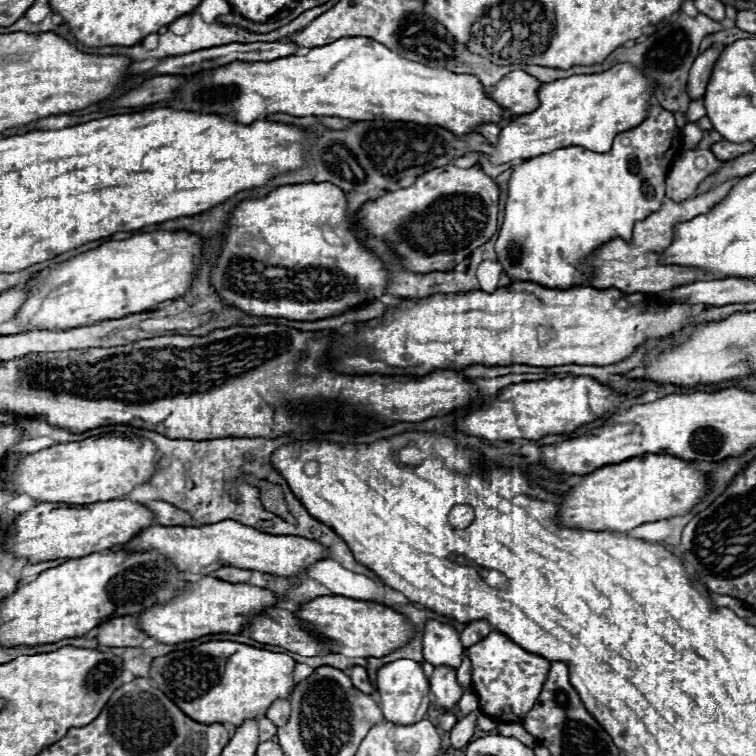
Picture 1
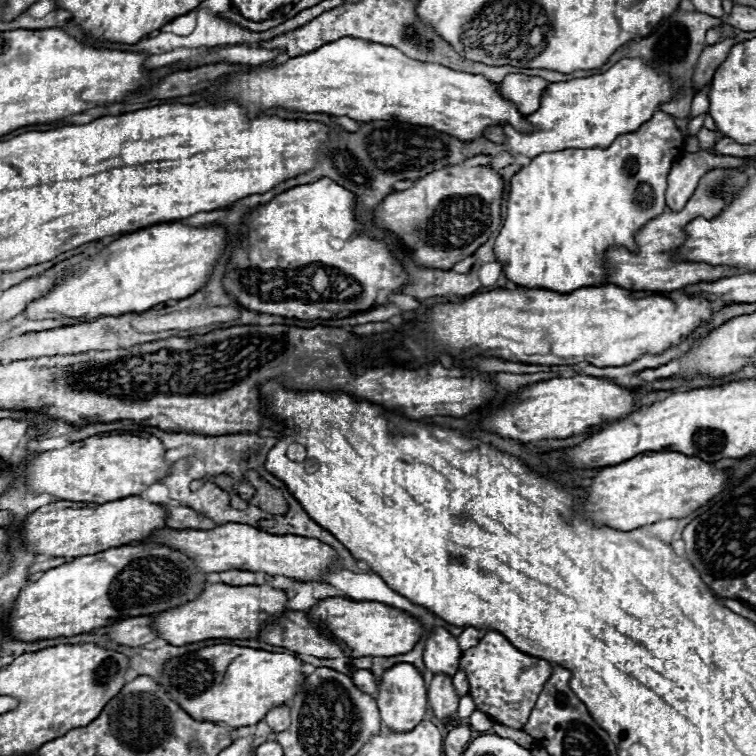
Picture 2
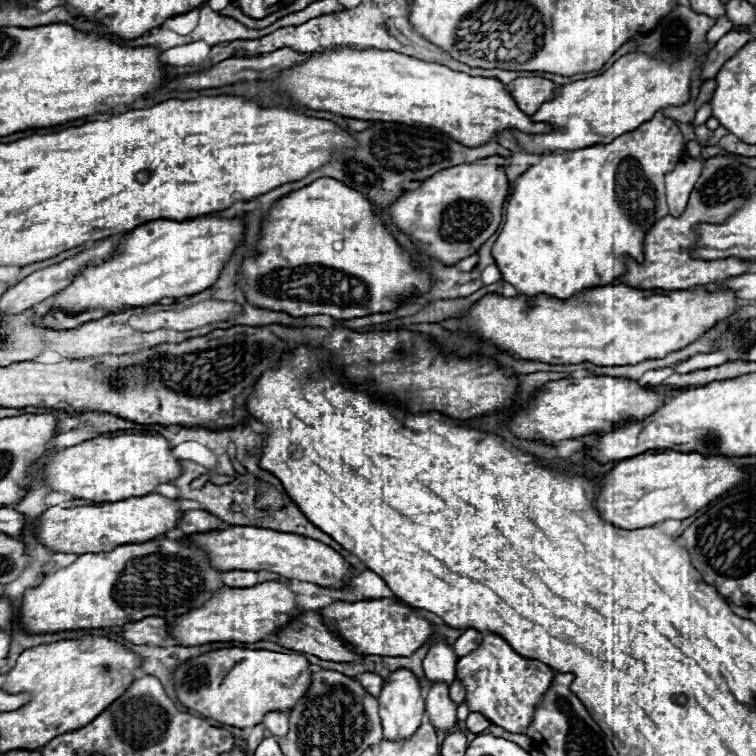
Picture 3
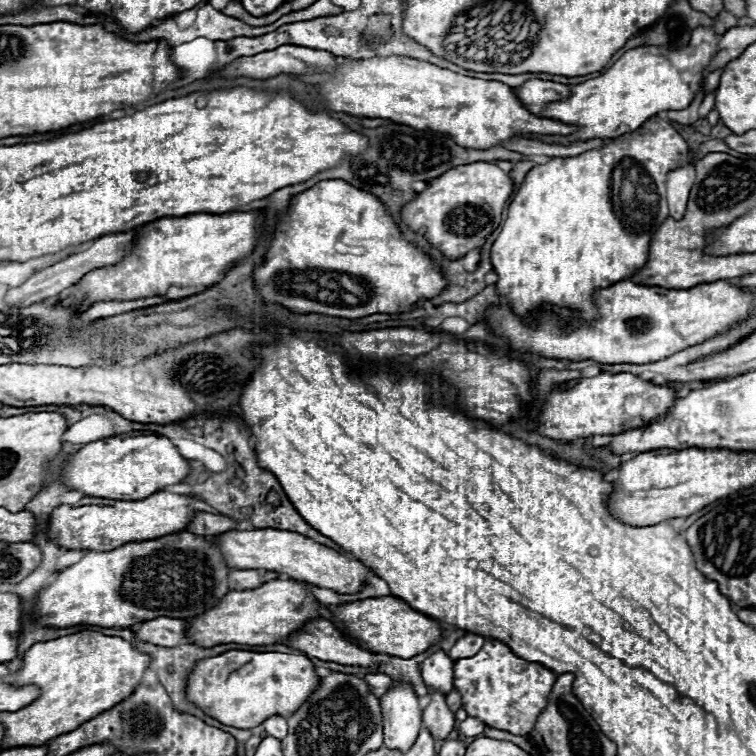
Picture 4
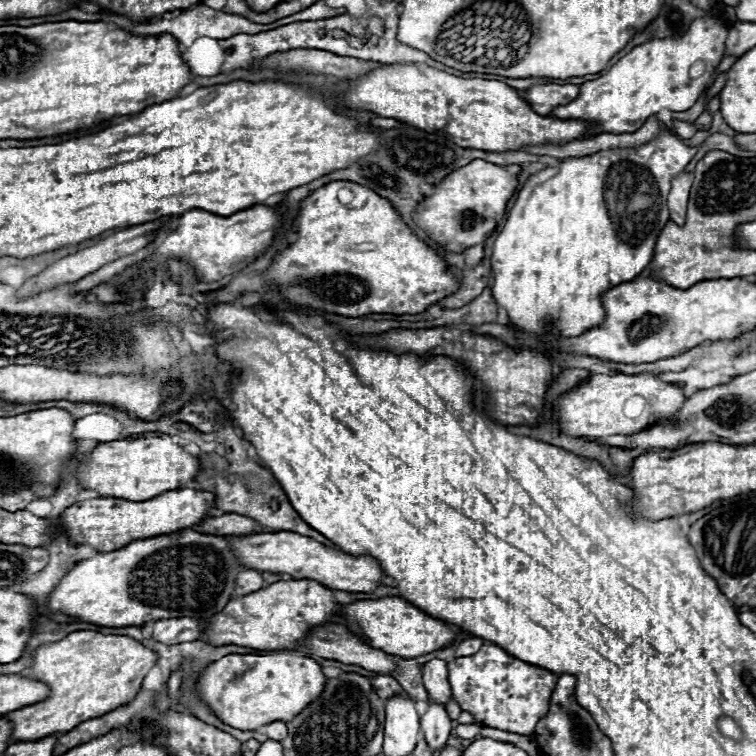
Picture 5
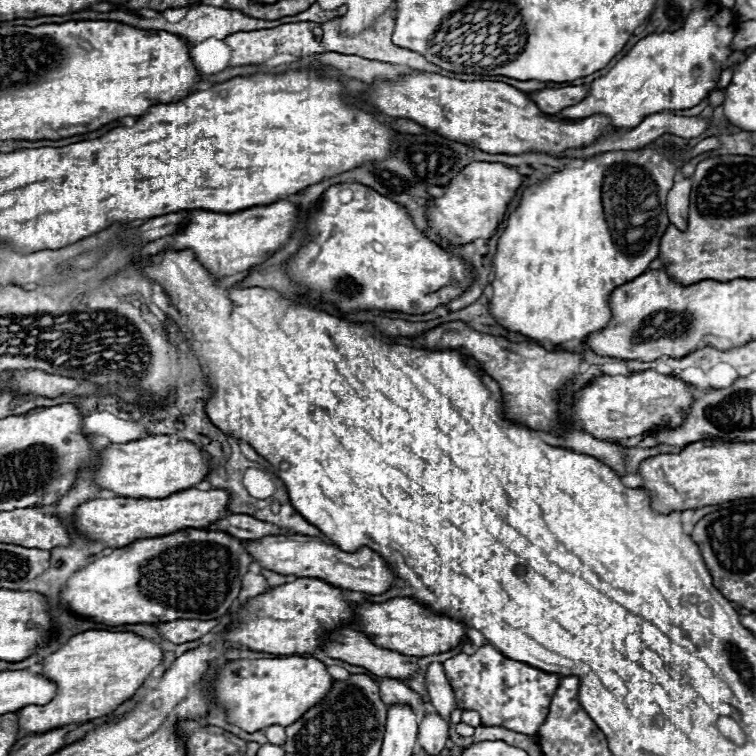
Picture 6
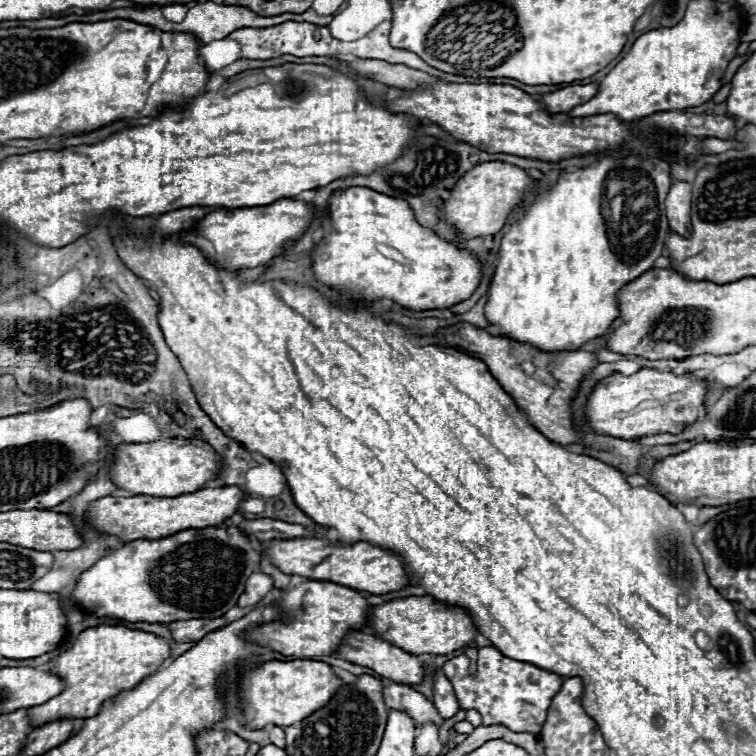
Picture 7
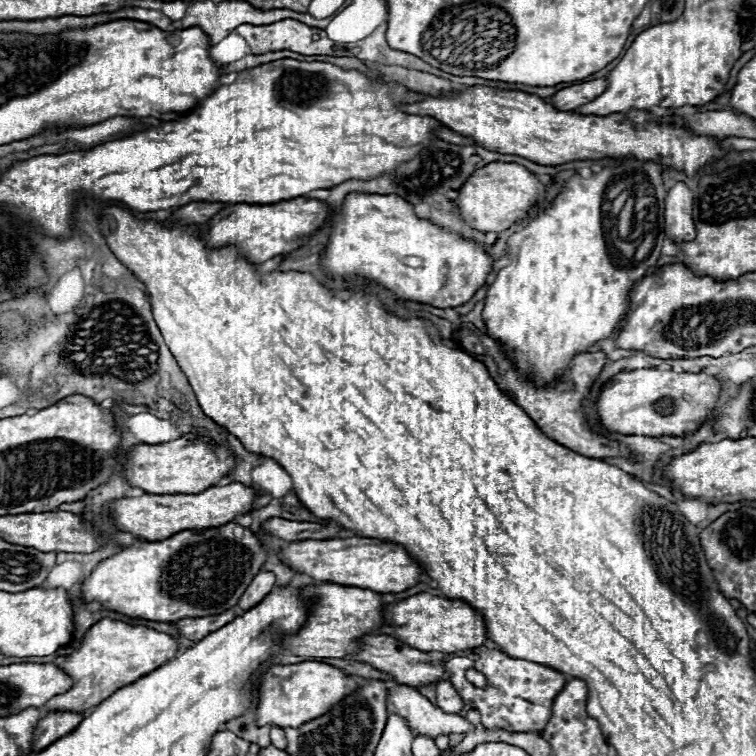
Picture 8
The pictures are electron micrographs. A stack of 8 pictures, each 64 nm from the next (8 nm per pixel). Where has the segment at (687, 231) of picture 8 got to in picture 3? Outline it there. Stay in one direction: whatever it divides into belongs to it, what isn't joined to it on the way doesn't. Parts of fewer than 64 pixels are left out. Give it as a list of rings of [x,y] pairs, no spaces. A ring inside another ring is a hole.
[[[686,156],[682,162],[676,164],[672,172],[666,174],[666,200],[668,200],[672,216],[680,216],[684,212],[688,196],[694,190],[698,176],[702,174],[704,162],[706,158]]]

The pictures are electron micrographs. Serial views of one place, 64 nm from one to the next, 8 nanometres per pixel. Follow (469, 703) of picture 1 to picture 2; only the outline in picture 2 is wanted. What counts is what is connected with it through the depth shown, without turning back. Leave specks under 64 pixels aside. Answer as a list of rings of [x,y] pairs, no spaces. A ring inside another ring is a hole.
[[[470,694],[462,696],[462,698],[460,698],[460,706],[458,706],[458,718],[460,718],[460,720],[466,720],[474,710],[476,710],[476,704],[474,704],[472,696],[470,696]]]

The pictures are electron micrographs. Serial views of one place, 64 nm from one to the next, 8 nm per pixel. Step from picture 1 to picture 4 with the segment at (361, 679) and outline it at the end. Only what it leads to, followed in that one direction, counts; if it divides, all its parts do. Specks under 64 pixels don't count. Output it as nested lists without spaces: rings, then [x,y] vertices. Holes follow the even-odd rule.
[[[366,674],[364,680],[366,680],[370,692],[372,692],[374,696],[378,696],[378,698],[380,698],[390,686],[394,686],[394,680],[392,680],[390,676],[386,676],[386,674]]]

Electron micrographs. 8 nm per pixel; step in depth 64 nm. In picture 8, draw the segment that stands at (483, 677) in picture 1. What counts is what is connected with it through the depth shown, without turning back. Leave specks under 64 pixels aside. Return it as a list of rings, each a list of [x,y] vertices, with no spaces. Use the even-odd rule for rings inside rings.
[[[486,650],[476,662],[472,662],[470,658],[450,658],[446,662],[446,670],[450,672],[450,682],[462,696],[464,704],[482,714],[482,726],[504,728],[508,732],[540,732],[552,714],[552,702],[556,694],[566,684],[564,674],[536,662],[510,658],[500,650]],[[468,668],[476,668],[478,672],[482,672],[488,680],[488,686],[476,688],[472,682],[468,682],[464,678],[464,672]]]

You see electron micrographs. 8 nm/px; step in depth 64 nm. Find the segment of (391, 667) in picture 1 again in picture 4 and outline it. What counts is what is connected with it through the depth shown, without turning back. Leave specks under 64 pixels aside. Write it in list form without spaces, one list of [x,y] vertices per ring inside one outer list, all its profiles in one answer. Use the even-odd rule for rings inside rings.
[[[396,682],[380,696],[382,722],[384,722],[384,746],[394,750],[408,750],[420,728],[422,728],[422,710],[418,696],[408,682]]]

